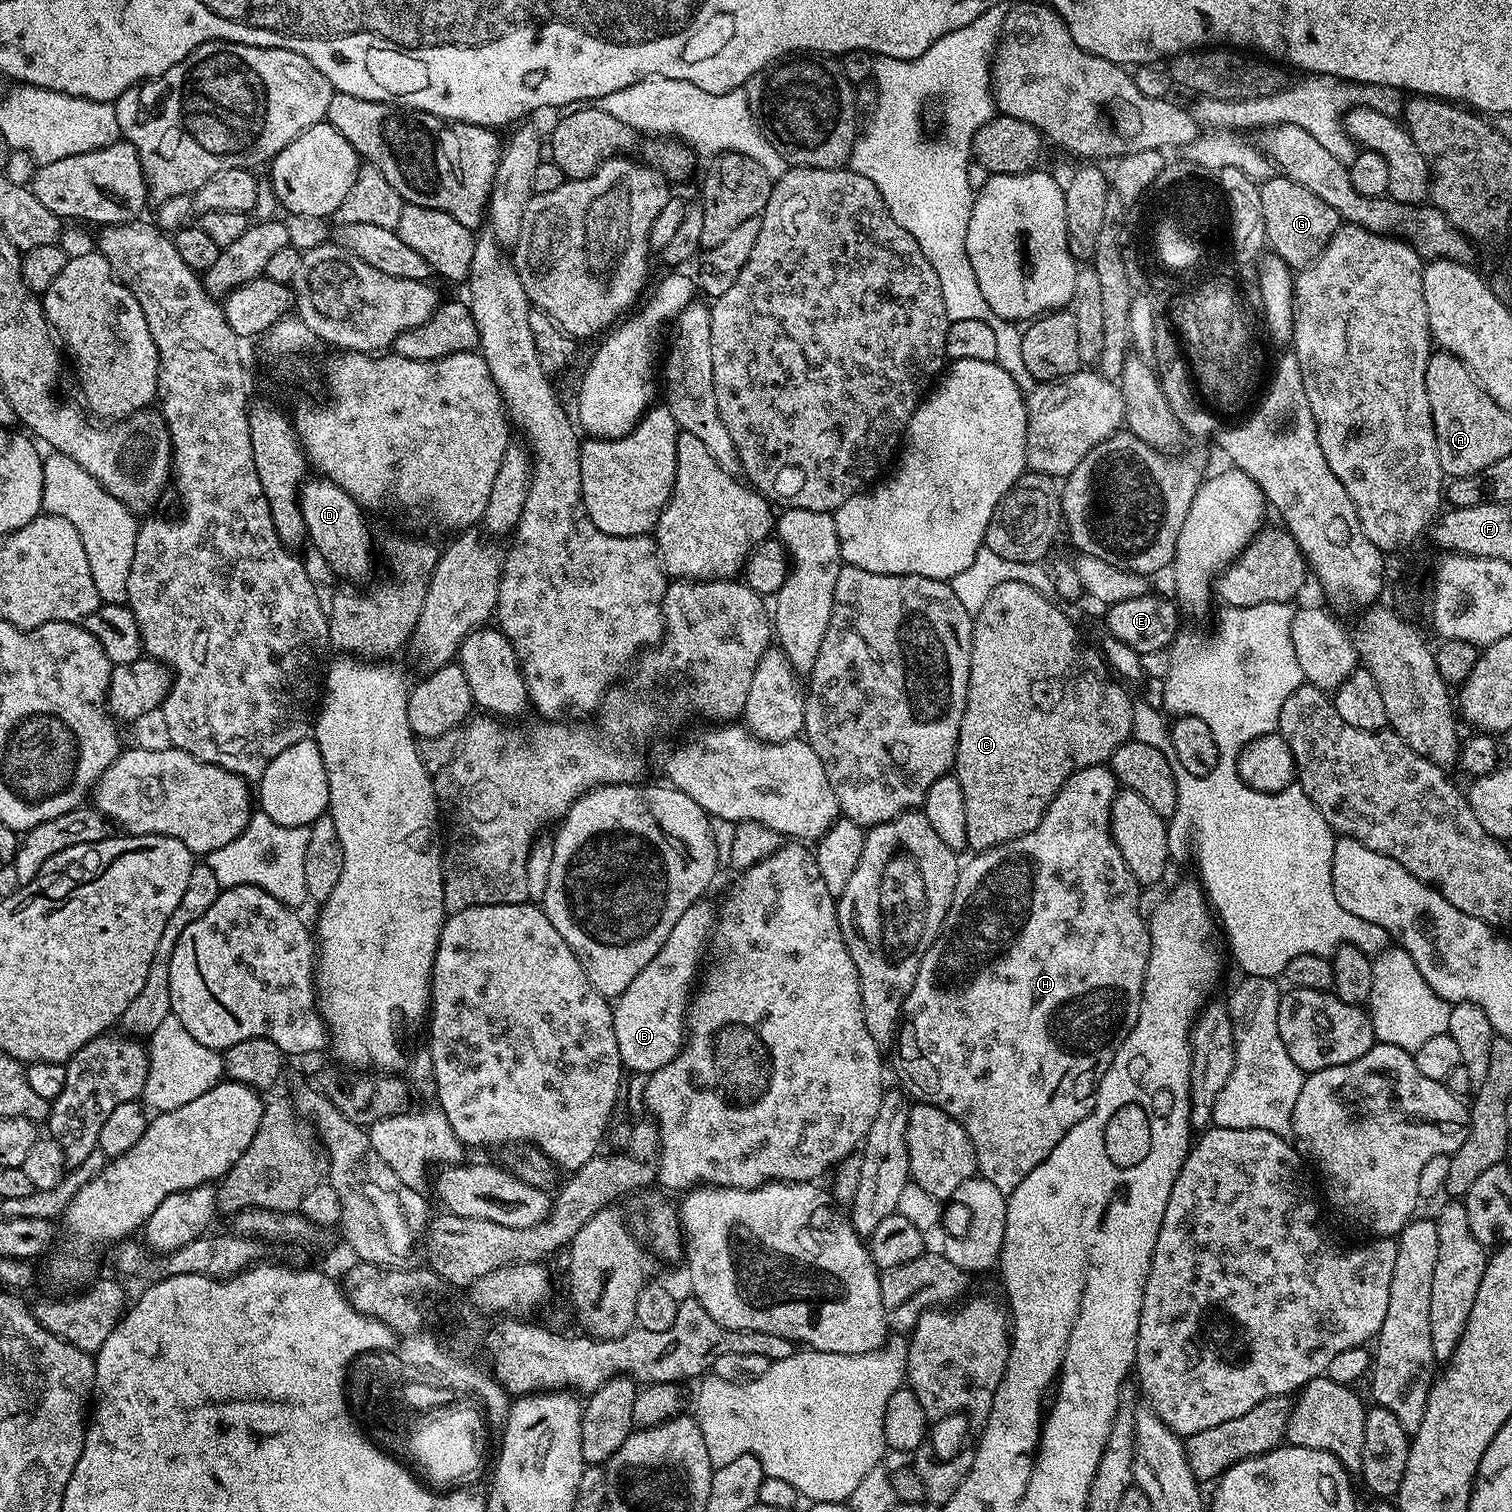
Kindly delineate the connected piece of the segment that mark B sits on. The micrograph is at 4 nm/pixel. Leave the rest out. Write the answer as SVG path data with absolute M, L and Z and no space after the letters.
M704 903L692 904L690 910L686 910L682 918L678 918L662 950L658 950L658 954L654 954L654 958L646 962L638 978L634 978L630 986L626 986L624 993L615 997L612 1004L614 1039L618 1041L620 1063L629 1073L656 1072L666 1066L666 1062L673 1060L686 1043L688 1001L701 971L700 959L704 952L706 956L714 927L713 905L711 908Z

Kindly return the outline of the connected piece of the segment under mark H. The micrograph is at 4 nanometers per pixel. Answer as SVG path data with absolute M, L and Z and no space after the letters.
M1095 764L1089 768L1078 770L1062 785L1058 790L1058 794L1049 802L1048 808L1044 812L1042 822L1038 822L1038 826L1034 830L1030 830L1024 836L1007 840L1005 844L995 844L993 848L985 848L977 851L975 855L973 855L976 856L973 860L967 861L965 859L960 866L960 873L956 879L954 894L952 895L952 901L950 902L948 913L944 919L944 925L942 925L940 932L936 935L936 941L932 943L930 950L926 950L926 954L918 966L918 978L914 978L914 986L910 990L908 997L904 999L902 1023L898 1029L900 1057L896 1060L897 1066L900 1067L900 1080L904 1083L904 1085L902 1085L903 1091L907 1093L913 1101L934 1106L938 1110L950 1114L950 1118L954 1118L959 1122L962 1126L962 1130L966 1130L966 1134L974 1146L977 1173L988 1179L998 1190L1005 1194L1013 1192L1018 1186L1018 1182L1022 1182L1022 1178L1026 1178L1026 1174L1030 1174L1030 1170L1034 1170L1034 1166L1038 1166L1042 1163L1050 1154L1050 1150L1054 1150L1054 1146L1058 1146L1058 1142L1062 1142L1062 1138L1065 1134L1074 1126L1078 1126L1078 1122L1082 1122L1082 1118L1086 1118L1086 1114L1092 1112L1092 1107L1096 1101L1096 1088L1100 1085L1100 1079L1106 1074L1106 1070L1110 1066L1114 1054L1118 1054L1118 1046L1122 1046L1122 1042L1126 1042L1130 1030L1134 1030L1134 1022L1138 1022L1138 1010L1142 1002L1146 966L1150 958L1150 934L1148 933L1145 913L1140 907L1141 885L1136 883L1134 874L1130 874L1130 870L1126 866L1126 862L1122 858L1122 854L1118 850L1118 846L1114 842L1112 831L1110 830L1110 810L1112 809L1112 803L1114 802L1117 791L1118 781L1111 767L1103 764Z

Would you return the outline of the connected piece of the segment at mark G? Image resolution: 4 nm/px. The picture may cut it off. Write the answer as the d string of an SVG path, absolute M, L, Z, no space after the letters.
M1269 176L1260 184L1260 198L1271 255L1282 258L1282 262L1286 262L1293 270L1313 264L1330 238L1342 227L1341 218L1333 208L1326 206L1326 202L1318 198L1318 194L1310 194L1306 186L1298 186L1298 182L1294 182L1289 176Z

